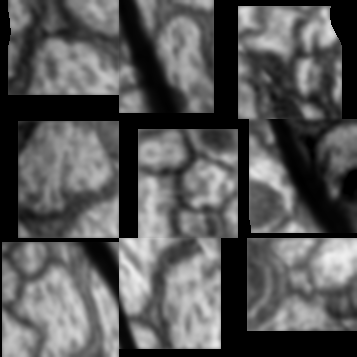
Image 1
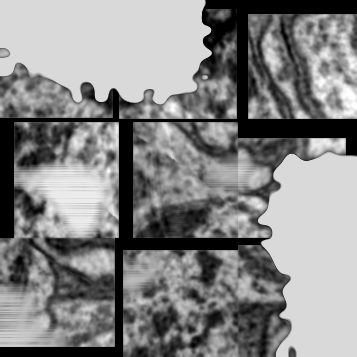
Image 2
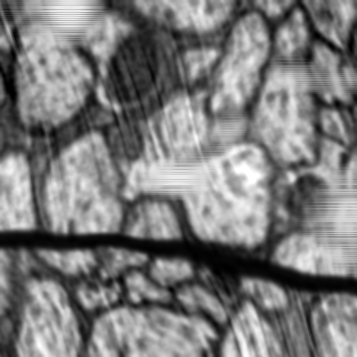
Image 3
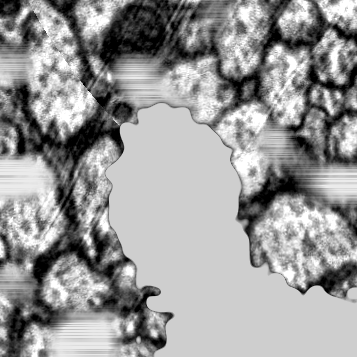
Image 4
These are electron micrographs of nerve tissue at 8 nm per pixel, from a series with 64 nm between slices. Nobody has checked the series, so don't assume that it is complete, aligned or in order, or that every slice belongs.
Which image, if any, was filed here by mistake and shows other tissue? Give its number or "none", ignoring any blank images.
2

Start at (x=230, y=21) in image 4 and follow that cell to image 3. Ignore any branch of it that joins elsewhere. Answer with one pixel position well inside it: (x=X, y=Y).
(x=248, y=49)

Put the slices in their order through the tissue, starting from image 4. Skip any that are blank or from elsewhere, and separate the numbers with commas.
4, 3, 1

